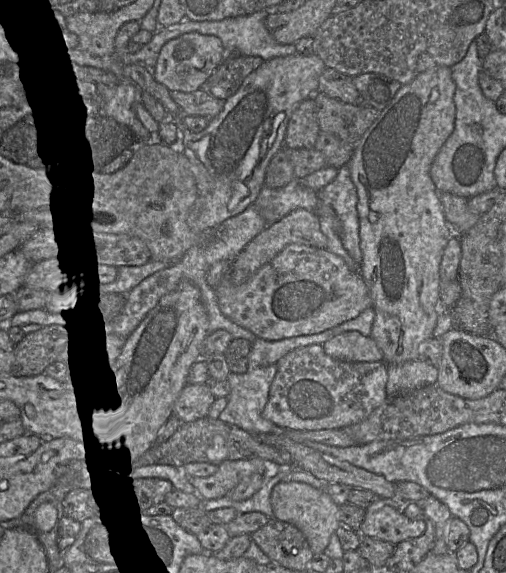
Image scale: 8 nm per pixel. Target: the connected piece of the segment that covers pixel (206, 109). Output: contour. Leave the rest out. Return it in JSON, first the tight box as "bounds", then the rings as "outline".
{"bounds":[170,88,224,117],"outline":[[[206,88],[194,92],[170,92],[172,99],[181,109],[183,116],[216,117],[223,109],[224,101],[213,97]]]}

